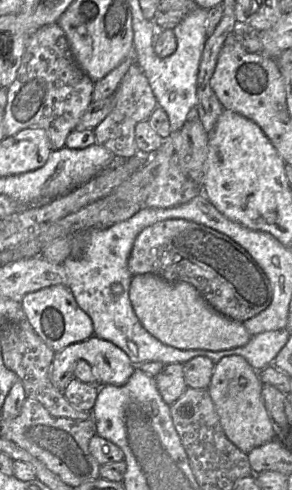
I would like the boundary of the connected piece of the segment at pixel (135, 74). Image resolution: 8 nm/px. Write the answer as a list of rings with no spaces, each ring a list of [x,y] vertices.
[[[136,63],[132,64],[124,75],[114,97],[115,104],[112,111],[94,128],[94,133],[96,144],[112,152],[117,160],[125,160],[138,152],[135,140],[136,125],[140,121],[149,120],[158,104],[146,76]]]

